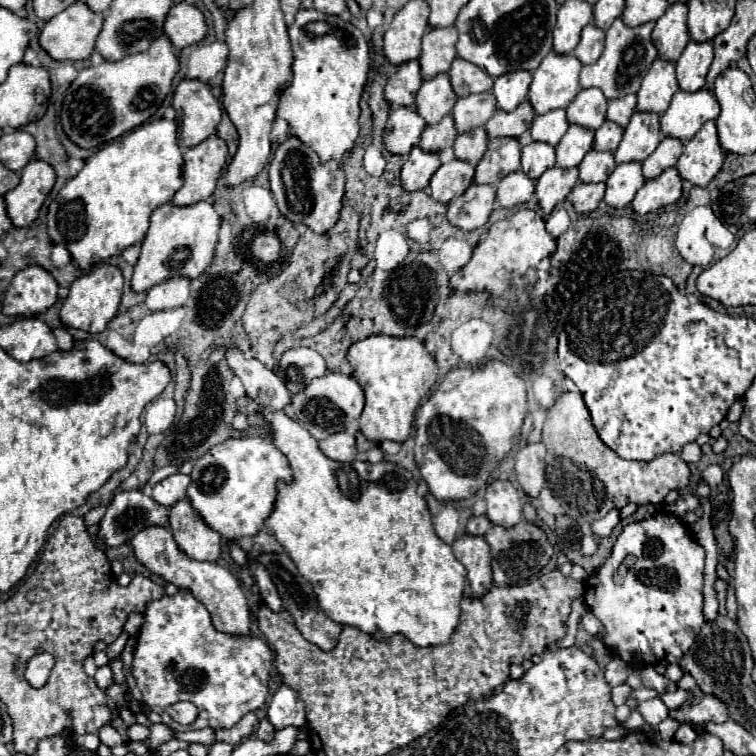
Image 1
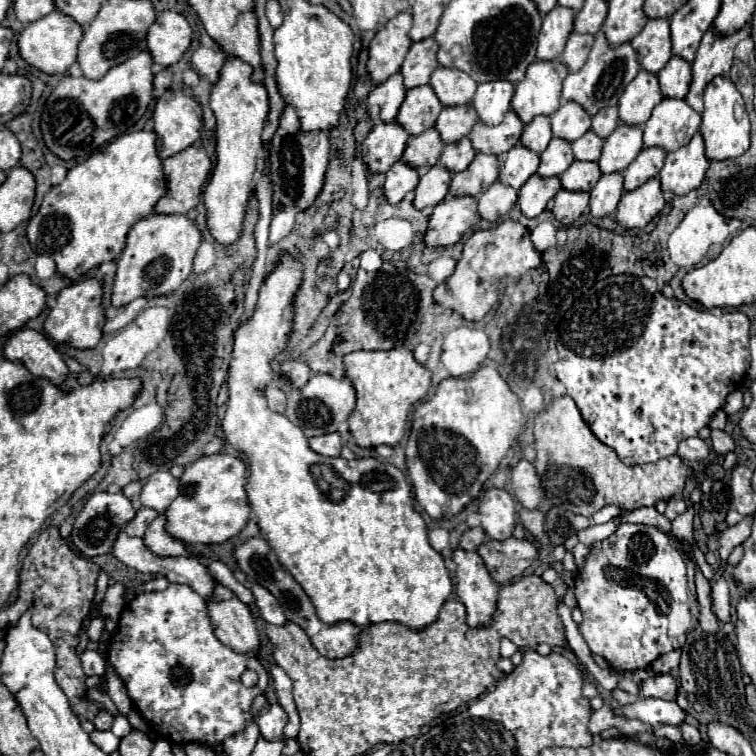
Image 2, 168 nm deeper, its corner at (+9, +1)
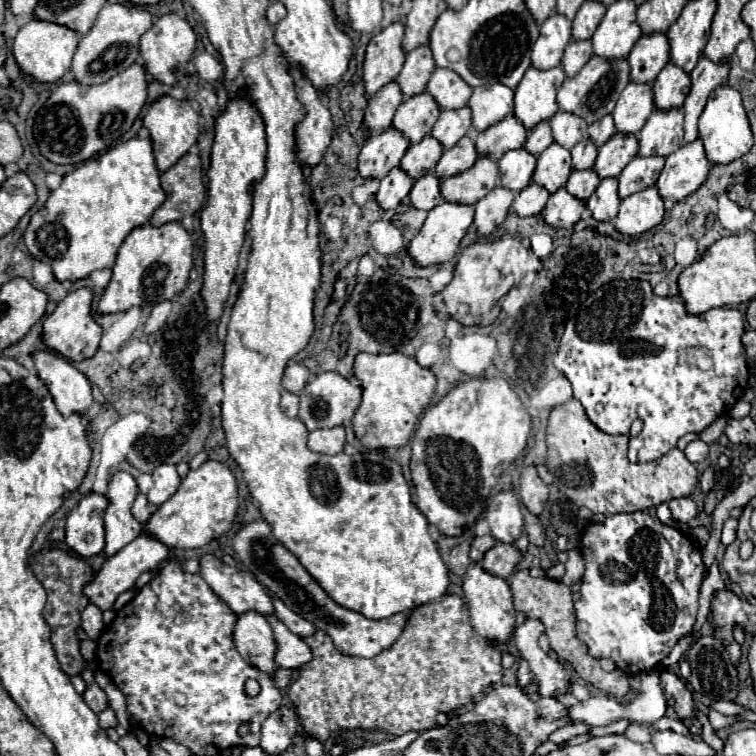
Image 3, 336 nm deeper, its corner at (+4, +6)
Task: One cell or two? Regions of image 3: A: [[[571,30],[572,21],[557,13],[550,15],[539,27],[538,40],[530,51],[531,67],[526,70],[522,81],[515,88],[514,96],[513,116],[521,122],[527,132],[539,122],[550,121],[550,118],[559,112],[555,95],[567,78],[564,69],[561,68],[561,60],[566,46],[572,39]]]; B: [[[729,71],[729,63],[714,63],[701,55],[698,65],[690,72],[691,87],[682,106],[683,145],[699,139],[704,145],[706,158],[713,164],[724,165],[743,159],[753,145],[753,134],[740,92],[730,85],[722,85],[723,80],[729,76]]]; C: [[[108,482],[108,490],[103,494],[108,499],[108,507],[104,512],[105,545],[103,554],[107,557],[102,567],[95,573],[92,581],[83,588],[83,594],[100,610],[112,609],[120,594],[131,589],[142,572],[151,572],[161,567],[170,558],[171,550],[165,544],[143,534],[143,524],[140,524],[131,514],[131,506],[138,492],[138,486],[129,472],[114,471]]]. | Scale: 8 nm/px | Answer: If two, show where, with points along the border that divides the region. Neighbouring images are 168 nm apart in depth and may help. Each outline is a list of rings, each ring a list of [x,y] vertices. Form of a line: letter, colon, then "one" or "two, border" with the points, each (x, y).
A: two, border (560, 66), (556, 65), (542, 70), (531, 67)
B: two, border (721, 85), (718, 85), (707, 96), (705, 105), (698, 116), (698, 138)
C: two, border (142, 534), (124, 545), (107, 557)

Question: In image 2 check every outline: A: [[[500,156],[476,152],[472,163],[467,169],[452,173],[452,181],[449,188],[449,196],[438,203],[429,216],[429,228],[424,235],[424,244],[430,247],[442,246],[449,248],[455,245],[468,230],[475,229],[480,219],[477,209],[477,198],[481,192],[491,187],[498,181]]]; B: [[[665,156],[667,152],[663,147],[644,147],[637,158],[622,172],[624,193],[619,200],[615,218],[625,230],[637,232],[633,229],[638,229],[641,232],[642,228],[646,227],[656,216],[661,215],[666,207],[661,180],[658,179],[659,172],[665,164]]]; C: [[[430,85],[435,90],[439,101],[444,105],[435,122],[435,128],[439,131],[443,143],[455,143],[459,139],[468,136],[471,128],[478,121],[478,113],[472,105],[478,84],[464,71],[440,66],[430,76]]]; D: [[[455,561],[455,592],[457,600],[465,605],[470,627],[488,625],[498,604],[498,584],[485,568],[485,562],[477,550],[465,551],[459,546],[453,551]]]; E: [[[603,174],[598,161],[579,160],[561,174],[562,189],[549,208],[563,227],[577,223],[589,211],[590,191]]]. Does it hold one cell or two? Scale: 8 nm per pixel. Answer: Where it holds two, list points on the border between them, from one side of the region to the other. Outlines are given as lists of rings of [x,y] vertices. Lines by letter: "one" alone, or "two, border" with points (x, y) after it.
A: two, border (449, 195), (469, 195), (476, 198)
B: two, border (657, 177), (653, 176), (635, 188), (624, 192)
C: two, border (471, 104), (457, 104), (444, 106)
D: one
E: two, border (562, 188), (576, 190), (589, 192)

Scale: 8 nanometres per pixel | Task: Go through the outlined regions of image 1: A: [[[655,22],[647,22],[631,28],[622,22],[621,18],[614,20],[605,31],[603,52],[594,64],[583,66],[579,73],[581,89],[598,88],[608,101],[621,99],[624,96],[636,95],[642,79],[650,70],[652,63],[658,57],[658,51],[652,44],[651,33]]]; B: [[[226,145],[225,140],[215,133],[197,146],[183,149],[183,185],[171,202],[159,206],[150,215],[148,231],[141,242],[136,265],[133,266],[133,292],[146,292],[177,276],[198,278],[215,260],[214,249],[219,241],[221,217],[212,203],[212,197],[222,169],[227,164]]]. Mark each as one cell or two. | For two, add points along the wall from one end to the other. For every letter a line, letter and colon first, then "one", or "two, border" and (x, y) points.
A: one
B: two, border (211, 200), (197, 201), (183, 206), (170, 203)

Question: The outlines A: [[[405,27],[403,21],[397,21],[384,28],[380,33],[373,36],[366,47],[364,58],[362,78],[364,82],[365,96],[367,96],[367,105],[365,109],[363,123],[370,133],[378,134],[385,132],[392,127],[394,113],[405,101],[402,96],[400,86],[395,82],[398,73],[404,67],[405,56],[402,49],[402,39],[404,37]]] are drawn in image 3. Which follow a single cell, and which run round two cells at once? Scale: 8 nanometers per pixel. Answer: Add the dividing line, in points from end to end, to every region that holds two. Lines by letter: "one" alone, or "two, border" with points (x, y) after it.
A: two, border (394, 82), (386, 83), (367, 99)

